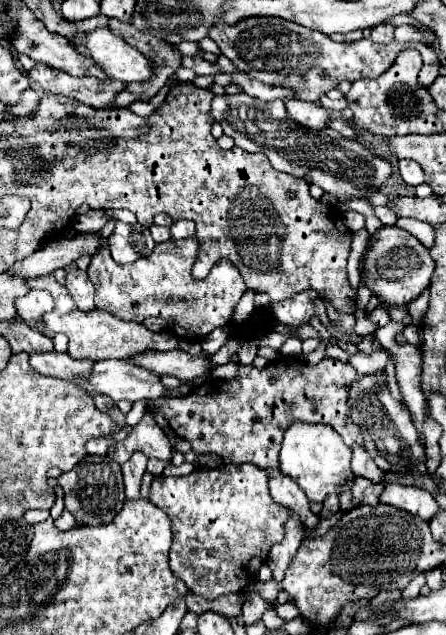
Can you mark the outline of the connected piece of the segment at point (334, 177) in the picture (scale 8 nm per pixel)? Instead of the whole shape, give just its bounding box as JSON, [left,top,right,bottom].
[211,96,391,202]

